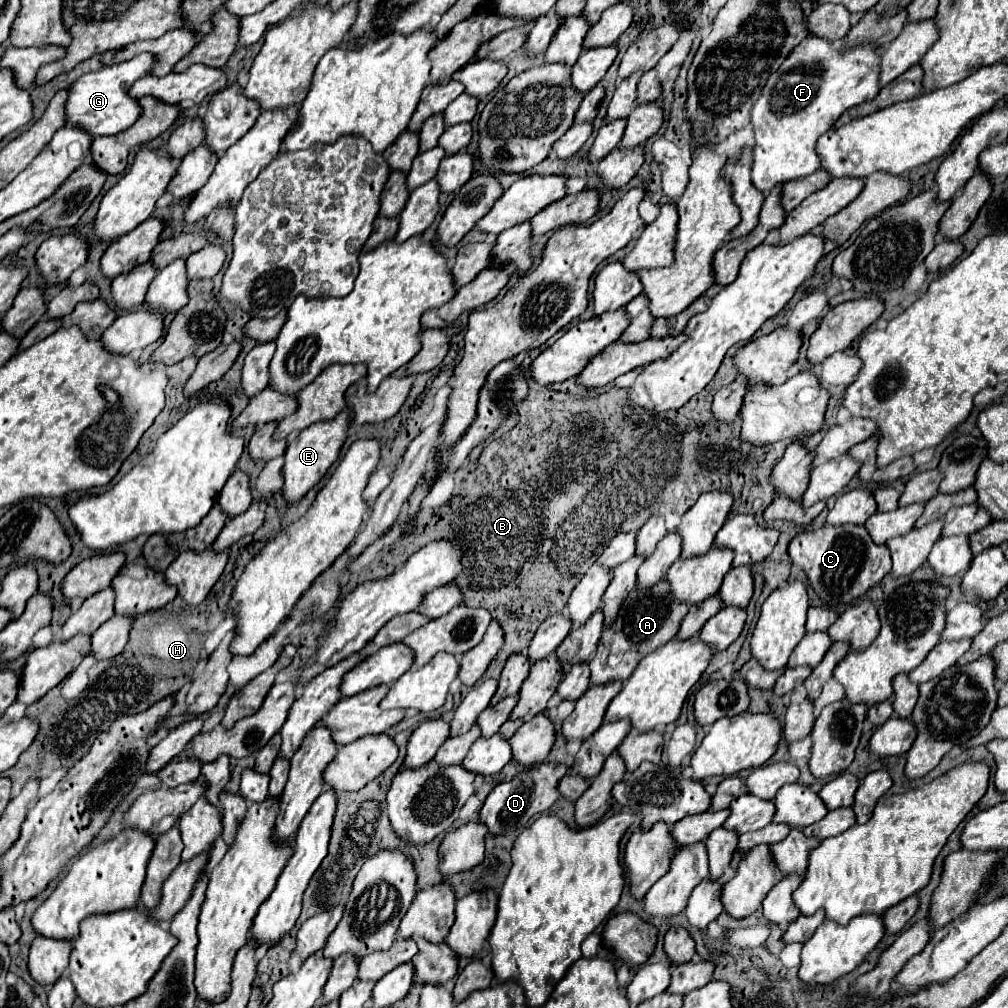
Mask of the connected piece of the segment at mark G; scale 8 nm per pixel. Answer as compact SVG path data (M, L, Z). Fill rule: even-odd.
M139 54L131 60L111 64L97 72L89 72L89 74L83 74L81 78L77 78L69 86L69 94L67 94L67 102L65 102L67 122L75 128L89 132L91 136L115 136L117 132L123 132L125 128L129 128L133 124L133 120L139 118L141 106L127 92L137 78L147 76L151 72L153 64L155 64L155 58L151 54Z

